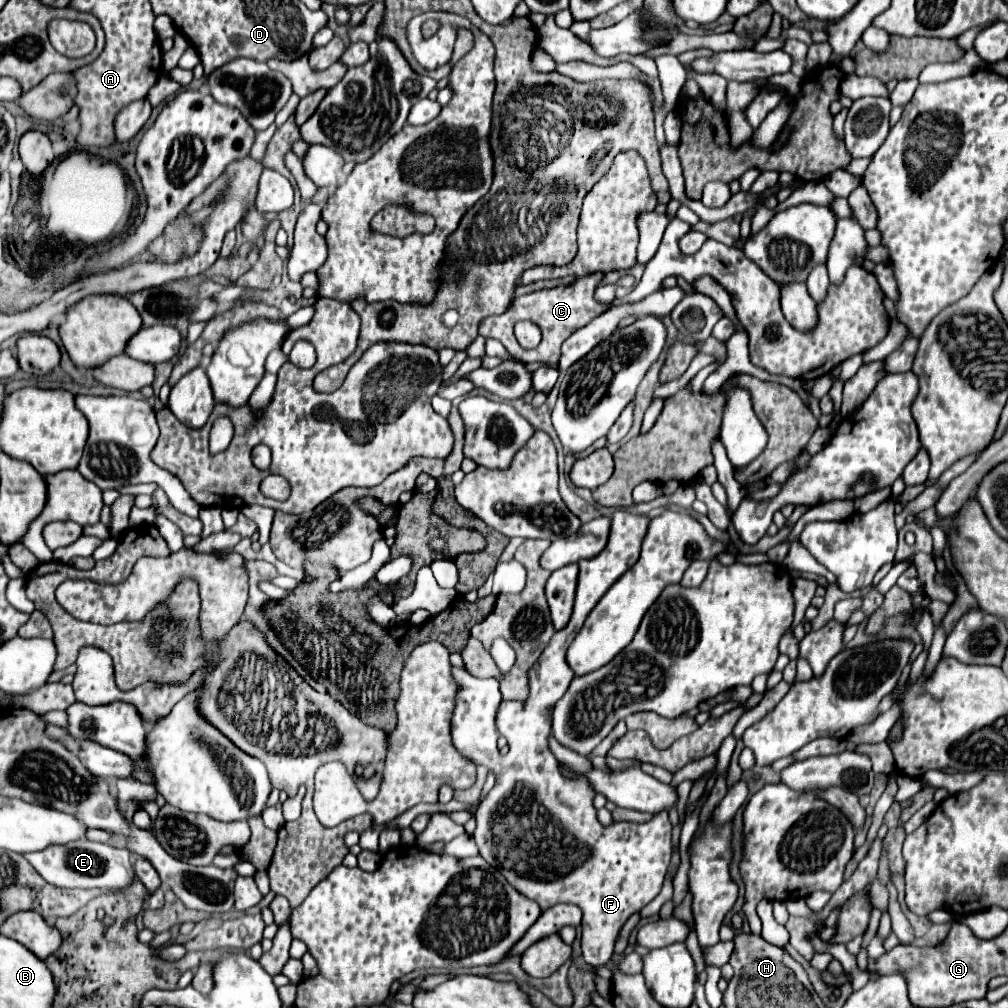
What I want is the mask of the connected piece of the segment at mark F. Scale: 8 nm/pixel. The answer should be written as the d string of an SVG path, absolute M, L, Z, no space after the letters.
M616 510L612 516L610 536L606 548L590 560L580 560L580 574L578 574L578 588L576 588L576 602L574 612L568 622L568 626L560 632L556 632L550 640L550 644L544 648L540 660L530 670L530 696L528 700L503 700L498 710L496 726L502 736L506 736L510 752L500 758L498 766L490 766L490 770L496 776L494 788L488 792L488 796L482 800L482 804L476 810L476 832L474 840L480 848L480 856L498 868L504 878L526 898L536 900L542 910L568 902L576 904L582 910L582 956L590 966L602 966L612 958L614 942L618 938L620 928L624 922L638 910L642 910L650 900L656 898L660 892L660 886L664 882L664 876L670 866L670 836L672 836L672 824L668 820L668 812L660 812L660 816L654 816L650 822L636 824L636 822L614 822L610 826L602 826L596 818L594 808L594 796L592 786L588 780L584 780L582 774L576 774L576 780L568 780L560 772L560 762L548 748L548 734L550 734L550 714L548 708L564 696L568 690L568 684L574 678L572 668L566 662L566 650L580 632L586 616L592 612L592 608L598 604L598 600L608 592L608 588L628 570L636 564L640 556L640 544L648 530L650 518L632 514L628 510Z

